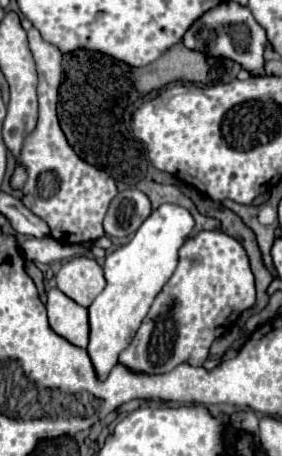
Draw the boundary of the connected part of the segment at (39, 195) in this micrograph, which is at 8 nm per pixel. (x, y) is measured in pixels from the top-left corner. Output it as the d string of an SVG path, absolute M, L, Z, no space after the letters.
M35 27L29 31L29 47L35 57L39 75L39 121L37 127L25 137L21 157L17 159L27 169L27 181L21 189L21 201L29 211L33 211L49 225L51 237L55 241L73 245L97 241L105 235L101 221L107 213L109 203L117 195L115 181L105 171L79 159L59 127L55 109L59 97L57 89L61 83L61 51L55 45L49 45Z

